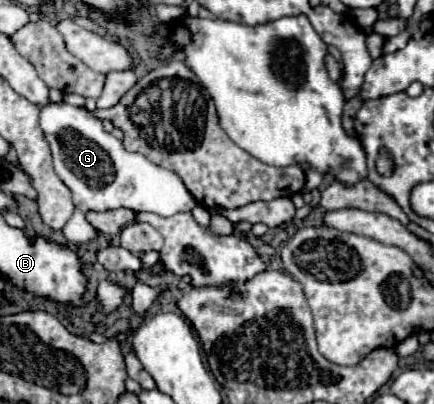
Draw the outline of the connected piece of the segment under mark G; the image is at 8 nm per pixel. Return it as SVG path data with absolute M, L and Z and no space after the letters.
M66 101L48 103L40 111L40 127L50 143L56 175L68 185L74 205L84 213L126 207L134 213L150 211L160 217L172 217L198 205L174 171L150 163L144 155L126 151L122 141L104 131L102 121L86 107L74 107Z

